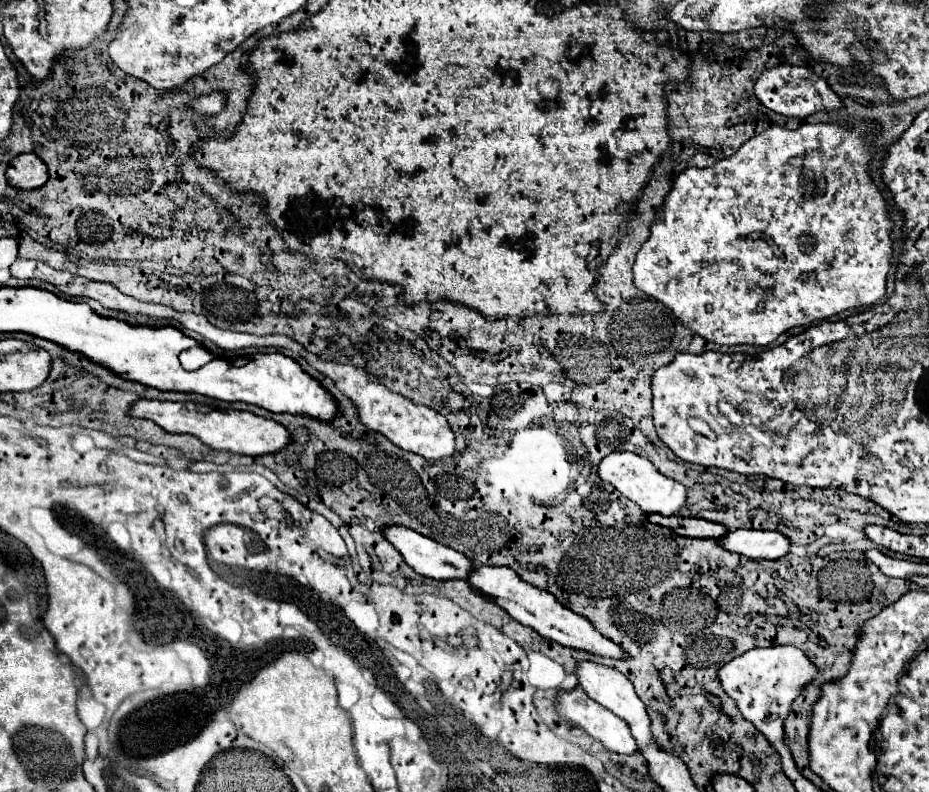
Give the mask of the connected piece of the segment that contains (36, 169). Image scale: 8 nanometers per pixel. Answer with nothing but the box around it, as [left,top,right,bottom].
[6,153,48,189]

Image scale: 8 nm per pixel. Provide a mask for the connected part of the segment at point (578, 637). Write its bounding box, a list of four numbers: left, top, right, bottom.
[468,565,630,661]

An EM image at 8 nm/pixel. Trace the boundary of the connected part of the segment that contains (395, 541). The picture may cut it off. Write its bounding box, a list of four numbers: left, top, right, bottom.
[384,527,474,581]

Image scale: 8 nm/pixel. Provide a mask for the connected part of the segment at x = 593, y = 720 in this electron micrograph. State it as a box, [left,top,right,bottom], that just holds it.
[554,689,638,755]

